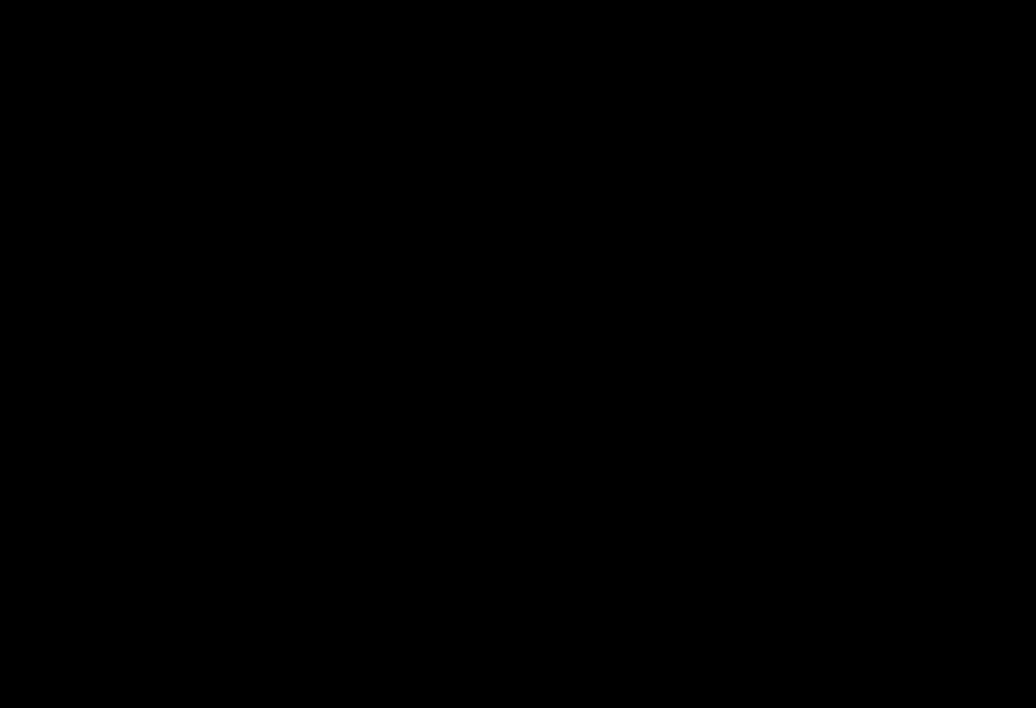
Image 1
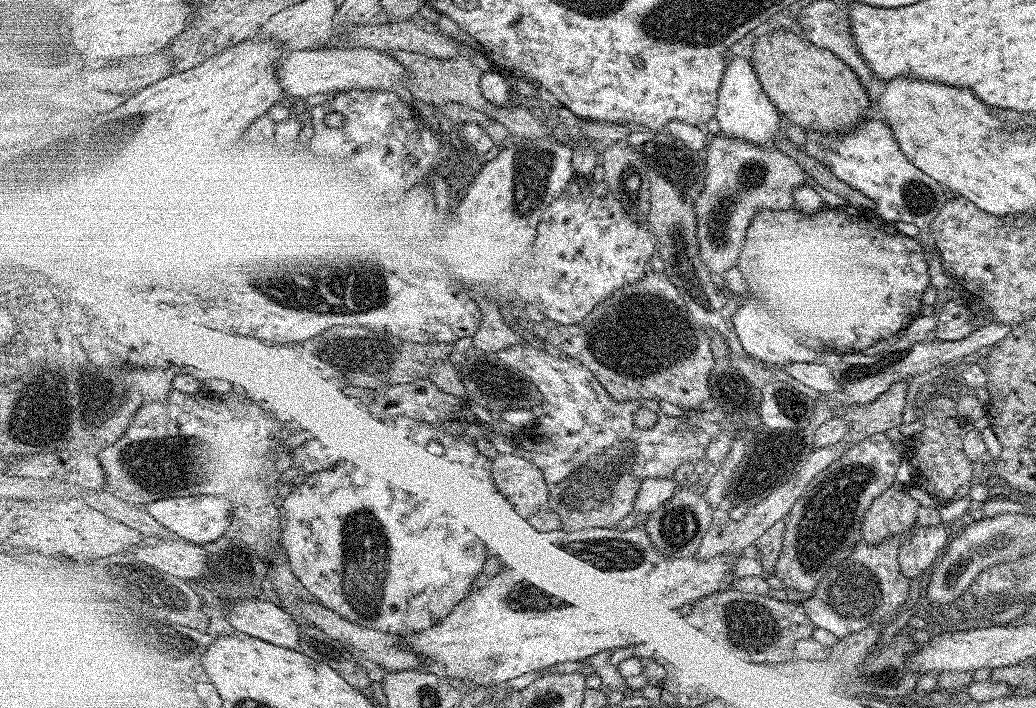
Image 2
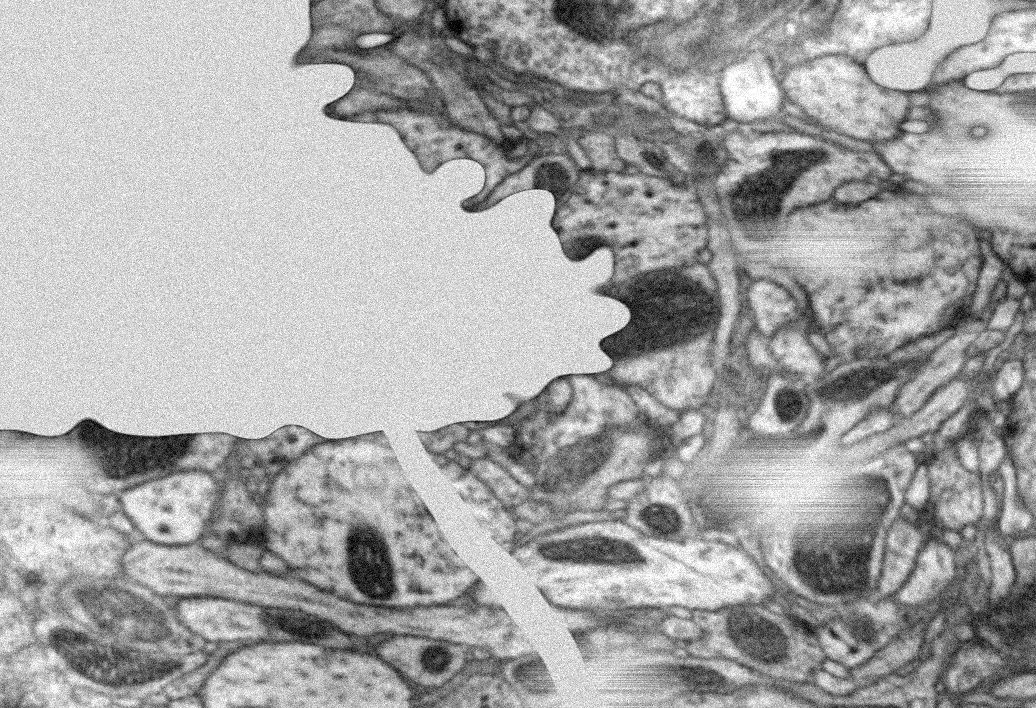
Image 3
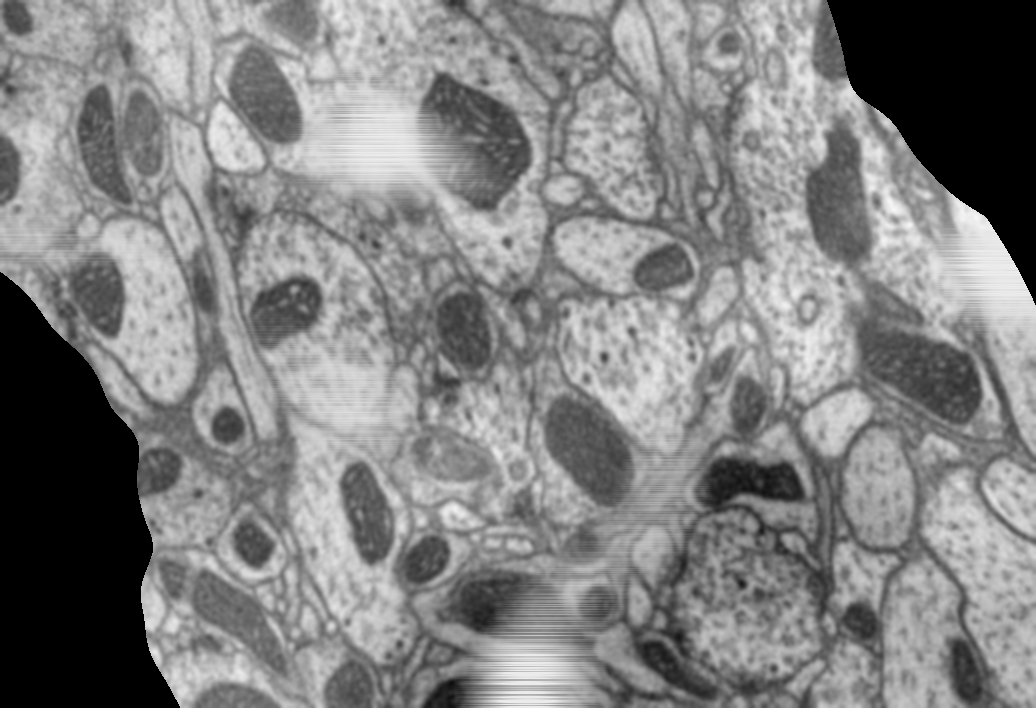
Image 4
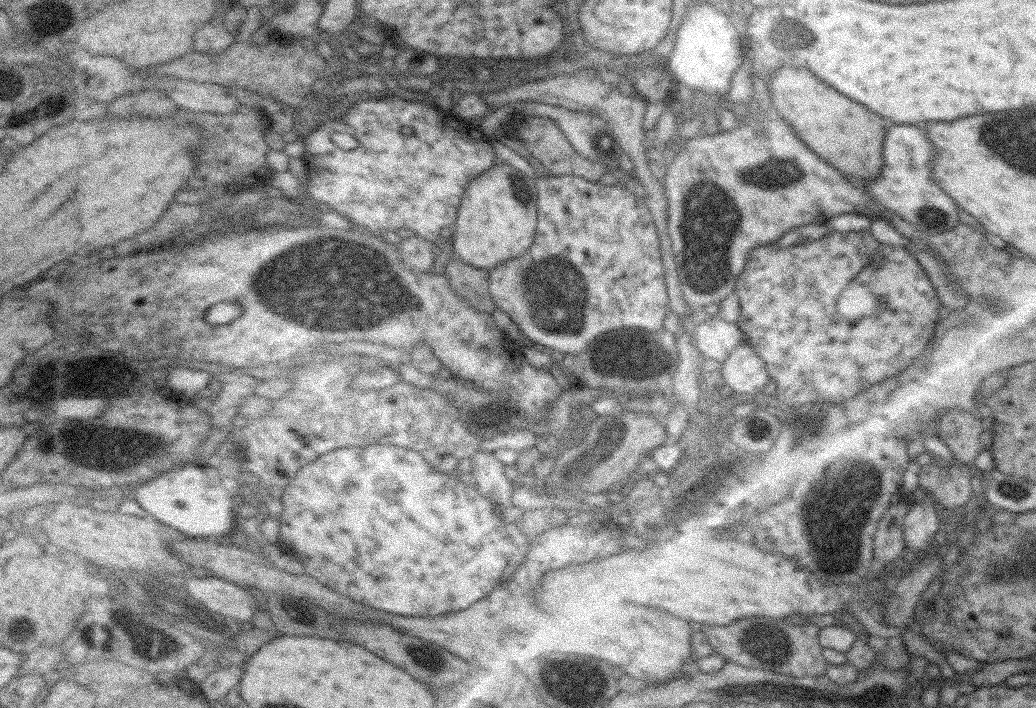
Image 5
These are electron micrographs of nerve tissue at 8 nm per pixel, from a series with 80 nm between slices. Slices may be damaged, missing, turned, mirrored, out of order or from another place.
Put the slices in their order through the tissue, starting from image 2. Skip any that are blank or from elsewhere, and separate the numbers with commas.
2, 4, 3, 5

